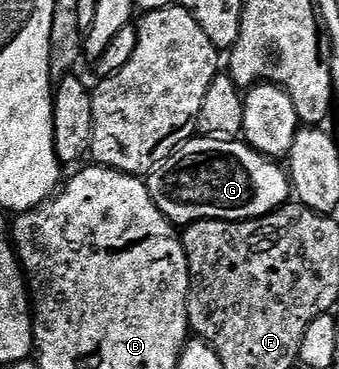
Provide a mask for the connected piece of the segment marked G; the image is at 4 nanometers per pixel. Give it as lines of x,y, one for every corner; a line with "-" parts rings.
196,136
160,162
146,179
153,204
176,227
216,218
222,222
244,222
272,214
292,197
291,180
278,161
258,154
243,140

